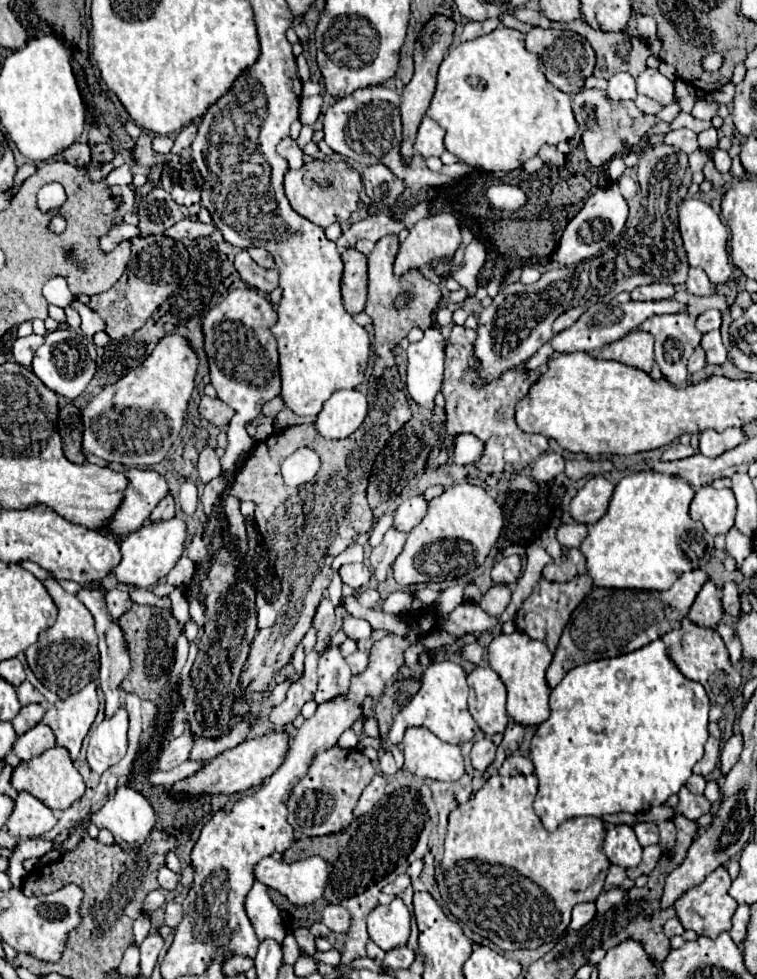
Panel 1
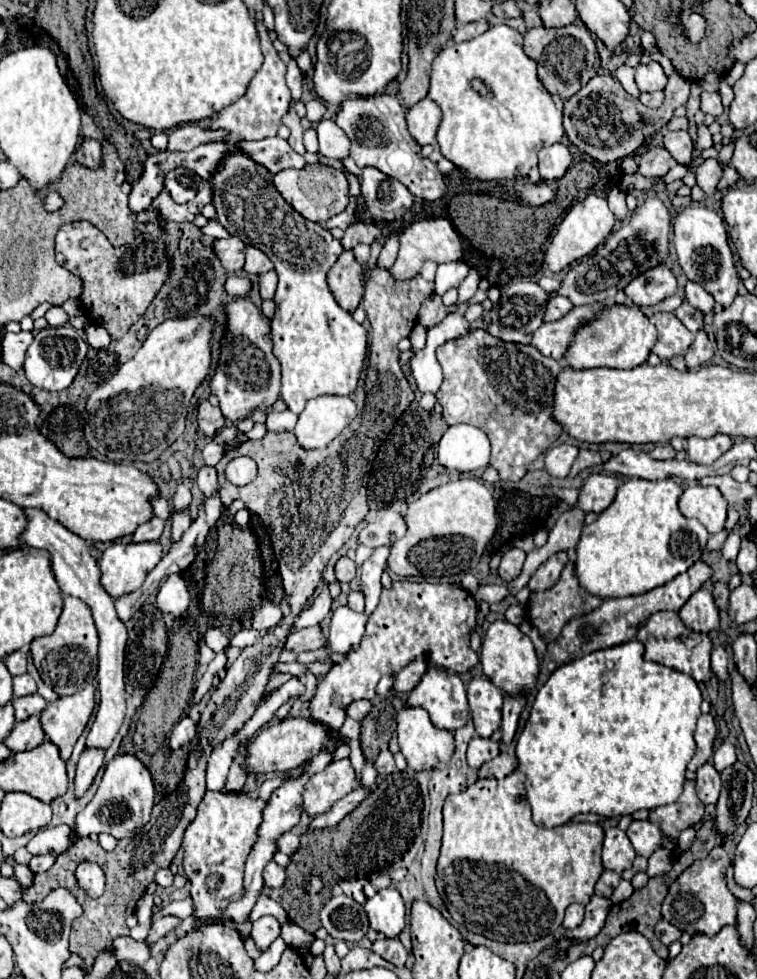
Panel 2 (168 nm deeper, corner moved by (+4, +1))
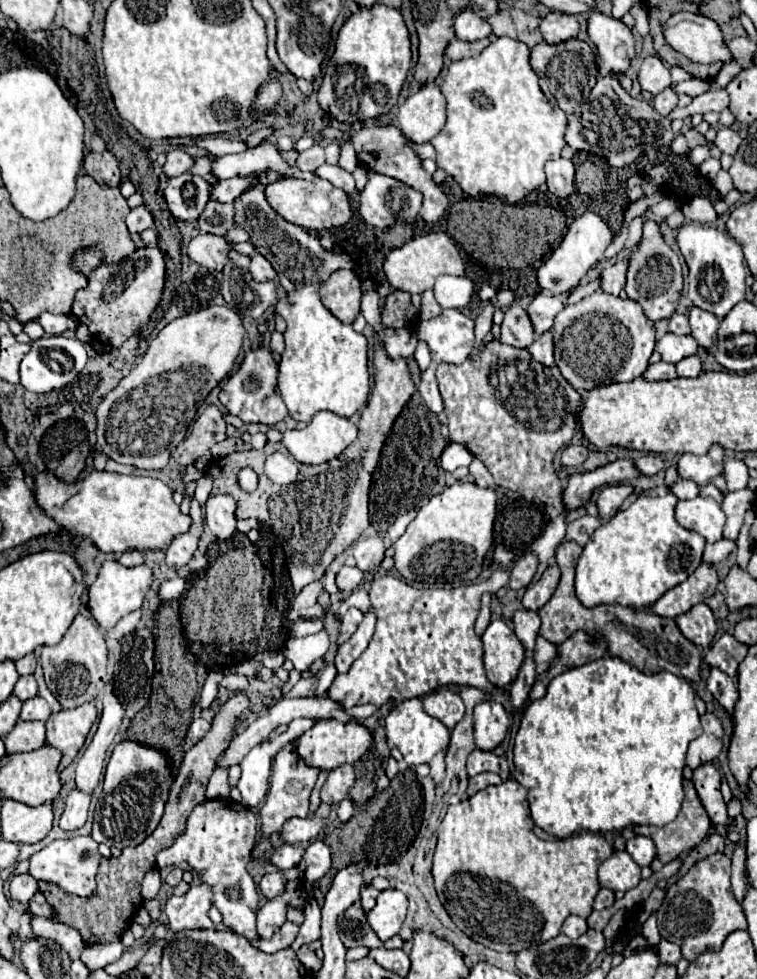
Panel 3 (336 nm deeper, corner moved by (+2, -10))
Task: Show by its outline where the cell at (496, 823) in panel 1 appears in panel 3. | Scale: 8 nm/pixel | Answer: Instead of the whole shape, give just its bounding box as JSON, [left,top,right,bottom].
[432,779,612,953]

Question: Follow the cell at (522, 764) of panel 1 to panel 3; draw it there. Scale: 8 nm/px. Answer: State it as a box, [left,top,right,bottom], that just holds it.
[468,773,504,795]

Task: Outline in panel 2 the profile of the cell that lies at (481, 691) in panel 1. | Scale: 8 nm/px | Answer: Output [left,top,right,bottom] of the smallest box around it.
[468,678,502,738]

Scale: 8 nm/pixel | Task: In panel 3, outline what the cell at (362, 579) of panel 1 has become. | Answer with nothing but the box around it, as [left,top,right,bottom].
[336,567,362,591]

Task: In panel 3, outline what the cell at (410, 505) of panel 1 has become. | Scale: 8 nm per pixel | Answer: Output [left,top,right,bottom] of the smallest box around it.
[354,537,384,571]

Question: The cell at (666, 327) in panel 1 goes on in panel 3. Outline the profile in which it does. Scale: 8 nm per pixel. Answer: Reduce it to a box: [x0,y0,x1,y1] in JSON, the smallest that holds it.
[656,333,698,363]

